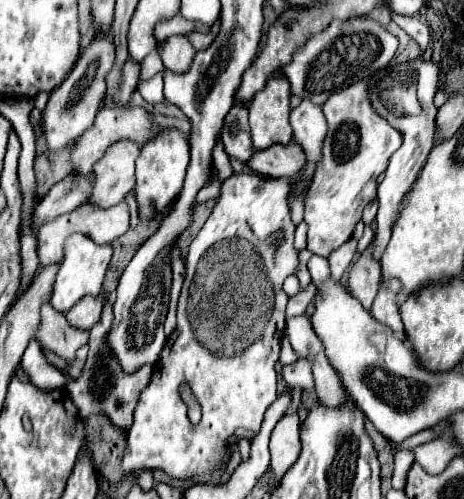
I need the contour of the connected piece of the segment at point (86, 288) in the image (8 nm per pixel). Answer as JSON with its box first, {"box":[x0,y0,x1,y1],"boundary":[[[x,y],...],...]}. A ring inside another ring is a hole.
{"box":[50,233,112,313],"boundary":[[[76,233],[76,235],[68,237],[66,245],[64,245],[64,259],[62,259],[62,263],[58,267],[58,273],[56,273],[50,305],[60,313],[68,313],[74,307],[74,303],[80,301],[82,297],[100,295],[110,257],[112,257],[112,247],[110,245],[98,245],[82,233]]]}

